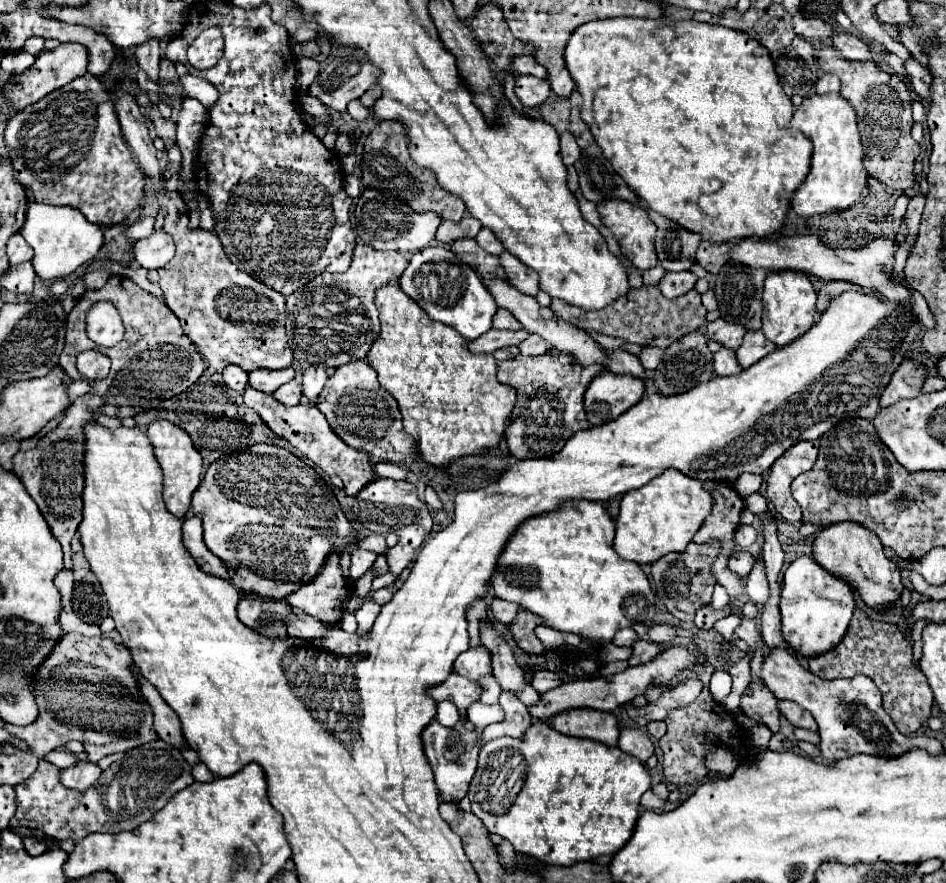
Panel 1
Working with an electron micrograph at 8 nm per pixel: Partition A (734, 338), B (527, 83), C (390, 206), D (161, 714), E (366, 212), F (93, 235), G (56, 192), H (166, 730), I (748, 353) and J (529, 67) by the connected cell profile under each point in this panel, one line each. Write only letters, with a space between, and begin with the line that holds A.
A
B
C E
D H
F
G
I
J

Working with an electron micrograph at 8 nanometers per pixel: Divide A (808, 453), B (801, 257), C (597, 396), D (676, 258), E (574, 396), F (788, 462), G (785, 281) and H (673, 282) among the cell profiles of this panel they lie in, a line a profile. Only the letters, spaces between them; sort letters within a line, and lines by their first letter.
A F
B
C
D
E
G
H

